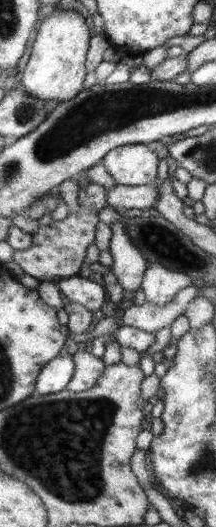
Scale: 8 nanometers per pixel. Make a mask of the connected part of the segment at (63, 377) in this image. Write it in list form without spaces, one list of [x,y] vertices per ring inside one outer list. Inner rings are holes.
[[[56,356],[38,373],[34,382],[34,391],[40,395],[60,392],[74,373],[73,356]]]

